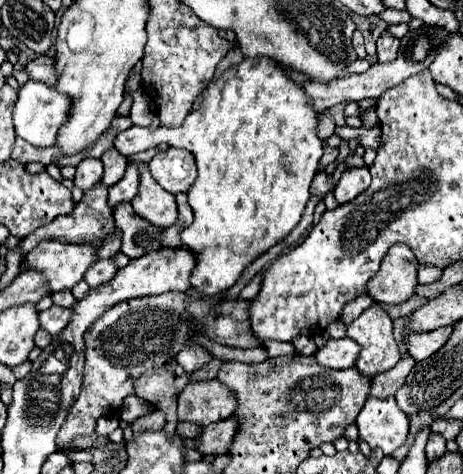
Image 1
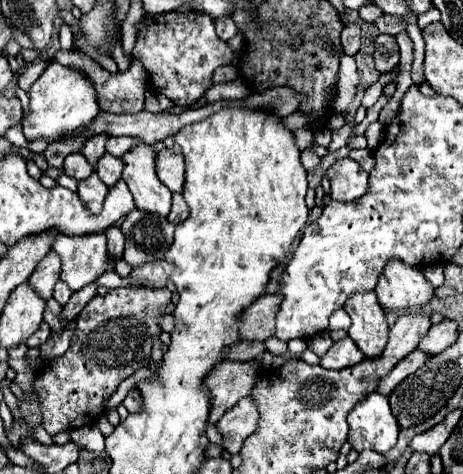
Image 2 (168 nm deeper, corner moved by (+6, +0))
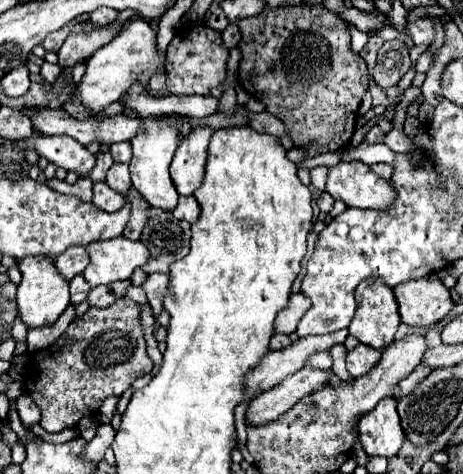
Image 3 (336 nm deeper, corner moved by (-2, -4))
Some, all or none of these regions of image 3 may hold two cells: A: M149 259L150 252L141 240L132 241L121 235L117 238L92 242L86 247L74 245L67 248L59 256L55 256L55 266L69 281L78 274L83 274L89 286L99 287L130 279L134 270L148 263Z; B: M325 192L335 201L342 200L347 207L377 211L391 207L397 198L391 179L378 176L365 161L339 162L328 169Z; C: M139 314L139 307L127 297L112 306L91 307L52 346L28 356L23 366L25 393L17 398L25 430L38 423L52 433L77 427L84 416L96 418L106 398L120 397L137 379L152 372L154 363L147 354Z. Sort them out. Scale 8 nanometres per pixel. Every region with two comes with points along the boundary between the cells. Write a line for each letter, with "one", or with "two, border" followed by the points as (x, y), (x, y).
A: two, border (86, 247), (89, 262), (84, 268), (83, 273)
B: one
C: two, border (25, 393), (40, 411), (39, 423)

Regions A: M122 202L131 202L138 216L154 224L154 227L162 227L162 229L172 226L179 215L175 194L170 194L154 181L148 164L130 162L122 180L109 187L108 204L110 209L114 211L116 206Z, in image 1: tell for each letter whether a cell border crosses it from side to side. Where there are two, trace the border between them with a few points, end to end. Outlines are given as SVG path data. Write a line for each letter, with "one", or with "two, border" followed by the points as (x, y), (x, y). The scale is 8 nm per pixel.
A: two, border (139, 163), (137, 191), (131, 201)

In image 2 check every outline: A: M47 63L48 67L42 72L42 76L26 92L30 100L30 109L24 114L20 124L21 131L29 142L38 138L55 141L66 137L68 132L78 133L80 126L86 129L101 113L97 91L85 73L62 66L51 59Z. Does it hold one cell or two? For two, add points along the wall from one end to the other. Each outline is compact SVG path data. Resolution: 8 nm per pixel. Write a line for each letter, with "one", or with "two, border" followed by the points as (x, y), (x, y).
A: one

